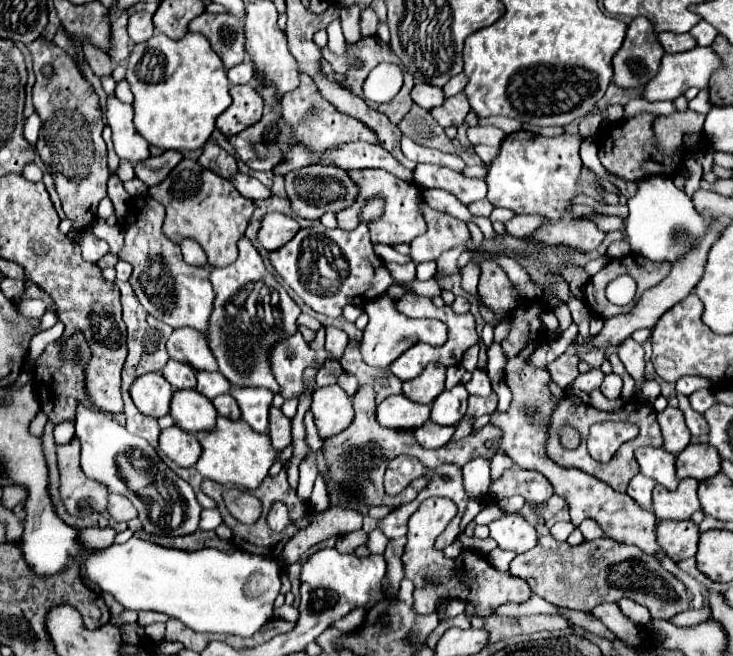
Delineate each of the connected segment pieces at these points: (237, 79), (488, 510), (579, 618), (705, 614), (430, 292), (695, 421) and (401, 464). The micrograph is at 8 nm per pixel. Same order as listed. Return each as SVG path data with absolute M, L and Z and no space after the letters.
M248 60L238 64L238 66L232 66L228 70L228 78L232 84L250 84L252 76L254 76L254 70L252 70L252 64Z
M498 504L485 506L482 511L474 518L474 522L477 525L487 525L491 521L498 519L504 513L497 505Z
M562 608L562 616L570 618L570 624L580 626L580 628L584 628L584 630L600 636L600 638L606 638L606 640L614 640L614 638L616 638L616 636L612 636L612 632L610 632L608 628L604 628L602 624L598 624L596 618L588 616L588 612L586 612L586 614L584 614L584 612L576 612L576 610L570 612L568 608Z
M704 606L702 610L694 610L694 608L684 610L684 612L676 614L676 616L672 616L670 622L680 626L680 628L690 628L690 626L696 626L696 624L708 620L708 618L710 618L710 610L708 610L708 606Z
M414 280L414 282L402 282L400 286L404 286L404 288L416 292L416 294L428 296L428 298L432 298L432 296L440 296L440 292L442 292L436 280L426 280L426 282L420 282L420 280Z
M676 392L676 398L678 398L678 402L680 402L678 408L682 410L682 414L684 414L684 418L686 418L686 426L688 426L688 430L690 430L690 434L692 434L692 436L704 436L704 434L708 434L708 422L704 420L702 414L698 414L698 412L692 410L688 398L686 398L684 394L678 394L678 392Z
M398 456L390 462L390 466L386 470L384 488L388 494L396 494L396 492L404 490L412 480L416 480L422 474L424 474L424 468L416 458Z

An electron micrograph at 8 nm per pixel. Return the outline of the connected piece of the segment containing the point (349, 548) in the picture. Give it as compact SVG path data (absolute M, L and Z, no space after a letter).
M357 530L339 537L335 548L343 554L351 554L361 545L366 544L368 535L362 530Z

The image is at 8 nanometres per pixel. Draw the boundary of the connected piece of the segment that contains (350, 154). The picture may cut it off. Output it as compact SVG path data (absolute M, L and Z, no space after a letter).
M348 142L344 146L336 146L336 150L326 150L320 160L320 164L334 164L344 170L354 168L382 168L394 174L400 180L412 180L412 172L406 170L400 162L392 158L390 152L386 152L380 144L368 144L368 142Z

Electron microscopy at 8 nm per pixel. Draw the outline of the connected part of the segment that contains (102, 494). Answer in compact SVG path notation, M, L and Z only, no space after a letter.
M76 436L68 444L58 446L58 466L60 494L72 516L88 516L106 510L110 490L80 470L80 442Z

